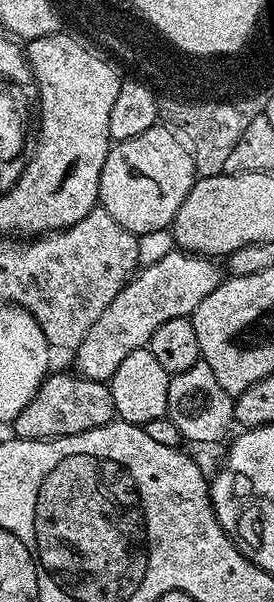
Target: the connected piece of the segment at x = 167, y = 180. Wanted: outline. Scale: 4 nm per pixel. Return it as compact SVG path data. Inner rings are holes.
M155 126L135 138L116 141L110 147L103 162L97 198L100 207L111 214L119 226L139 237L172 225L179 206L183 206L183 198L193 189L194 179L193 160L187 150L179 146L168 128Z

